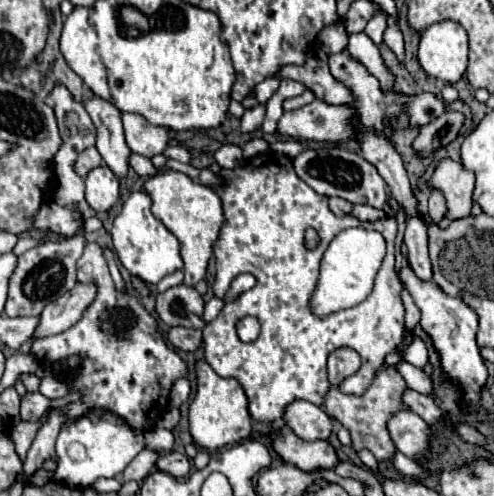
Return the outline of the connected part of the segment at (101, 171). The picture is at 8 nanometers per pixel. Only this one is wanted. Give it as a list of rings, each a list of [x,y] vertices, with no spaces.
[[[98,166],[86,176],[86,202],[96,212],[110,210],[120,200],[120,182],[108,166]]]

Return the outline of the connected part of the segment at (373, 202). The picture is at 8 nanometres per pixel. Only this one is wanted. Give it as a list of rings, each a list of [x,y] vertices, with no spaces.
[[[340,146],[332,148],[318,148],[318,150],[304,150],[300,156],[294,158],[296,174],[318,194],[324,196],[338,196],[352,204],[368,204],[374,208],[384,208],[388,196],[386,188],[388,184],[378,174],[376,166],[372,166],[368,160],[364,160],[360,154],[350,152]]]

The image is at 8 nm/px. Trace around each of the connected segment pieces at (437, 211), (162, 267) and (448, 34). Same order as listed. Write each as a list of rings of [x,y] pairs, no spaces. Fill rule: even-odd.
[[[434,190],[430,194],[430,200],[428,200],[428,214],[430,214],[430,220],[432,222],[440,222],[446,214],[446,198],[444,198],[444,192],[440,190]]]
[[[132,192],[130,198],[124,202],[120,216],[114,220],[110,236],[114,240],[114,250],[122,266],[132,276],[138,276],[150,284],[158,284],[164,276],[176,272],[182,266],[182,258],[178,238],[174,238],[174,234],[152,214],[150,208],[152,200],[146,192]]]
[[[442,20],[424,30],[418,46],[418,62],[428,76],[458,82],[468,64],[468,36],[454,20]]]

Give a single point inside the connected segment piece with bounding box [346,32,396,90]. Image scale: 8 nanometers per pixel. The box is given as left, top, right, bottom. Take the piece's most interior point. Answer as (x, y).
(360, 47)

